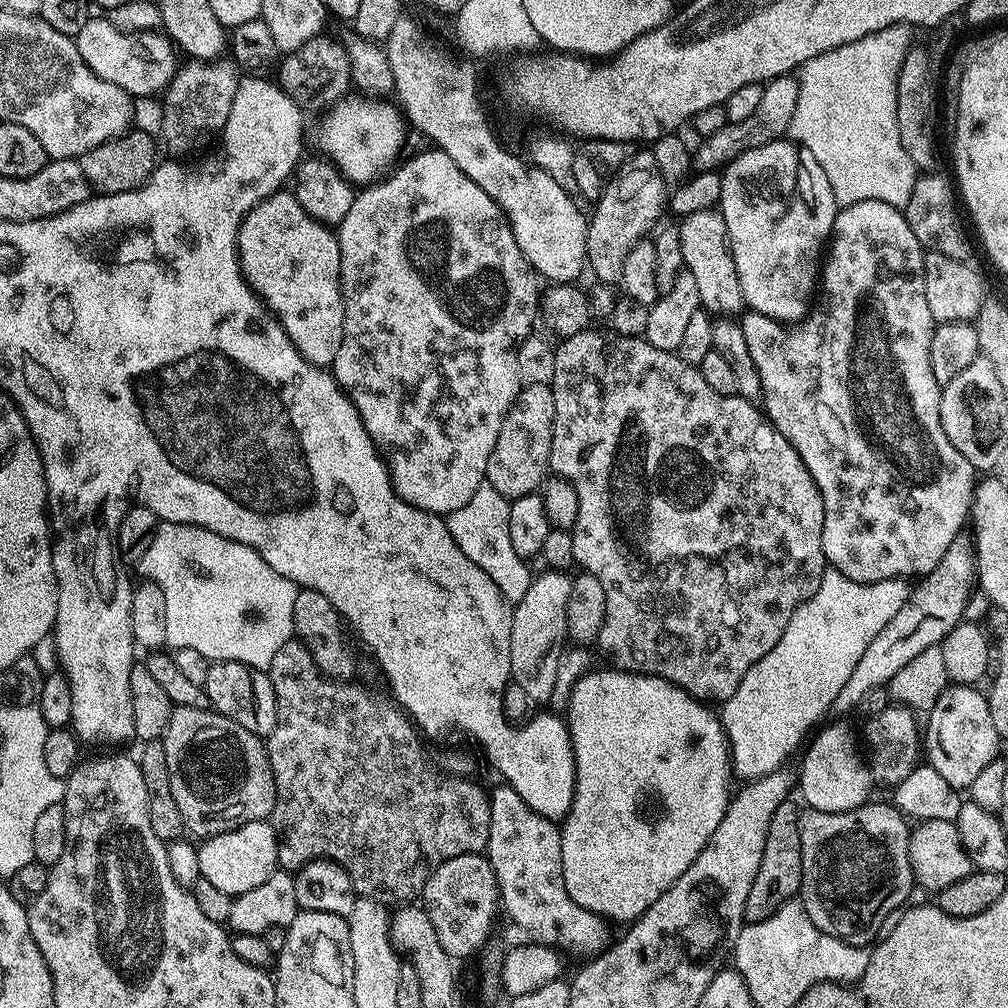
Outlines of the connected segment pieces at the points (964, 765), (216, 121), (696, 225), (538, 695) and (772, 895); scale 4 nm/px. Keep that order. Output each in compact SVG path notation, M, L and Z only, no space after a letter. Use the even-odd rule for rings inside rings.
M952 684L951 686L944 689L943 694L938 698L938 702L934 702L932 708L927 709L926 716L928 716L928 724L926 720L926 727L922 732L922 748L926 753L927 763L934 766L934 770L938 770L938 774L942 774L942 778L946 778L946 782L950 782L950 786L954 786L958 790L971 789L974 778L978 778L978 774L983 770L991 760L997 759L1001 755L1000 747L1002 747L1002 741L998 730L994 730L994 718L990 718L990 706L988 705L987 695L981 689L976 686L969 686L966 684Z
M203 61L186 63L189 65L183 63L174 73L162 96L164 108L160 140L162 144L164 142L168 154L176 158L184 158L180 156L200 149L213 135L214 138L223 131L239 84L238 76L230 68L218 68L219 65Z
M716 208L698 210L698 214L683 217L678 227L682 238L684 267L694 276L695 283L698 285L700 307L705 312L720 318L731 317L734 314L731 312L743 313L746 305L742 286L738 282L738 270L734 266L732 244L728 240L724 215Z
M544 570L544 573L533 575L526 594L522 594L522 598L517 602L511 609L512 621L510 622L510 674L512 675L511 680L509 680L506 690L504 691L504 715L509 718L517 718L516 716L524 716L523 718L528 718L533 715L537 710L543 709L545 705L551 701L552 691L556 685L556 679L558 678L558 666L560 665L560 660L564 657L566 651L566 643L569 639L568 635L568 623L566 622L566 606L570 602L570 586L572 585L572 576L569 575L567 571L564 570Z
M789 798L774 810L774 818L770 818L770 831L766 833L766 847L762 849L762 866L758 866L758 874L754 874L754 886L750 886L750 894L746 898L744 918L749 924L762 922L770 918L770 914L786 903L797 899L802 882L802 838L800 837L801 805Z

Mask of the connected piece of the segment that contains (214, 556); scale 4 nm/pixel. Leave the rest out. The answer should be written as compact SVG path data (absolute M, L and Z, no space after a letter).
M161 523L156 529L154 538L150 542L150 550L142 554L138 565L138 571L141 572L145 581L157 584L162 590L162 598L166 598L166 638L168 644L173 649L185 648L186 650L198 650L209 662L217 660L229 660L230 662L242 662L251 668L266 670L270 662L274 662L274 654L278 654L280 649L287 640L293 639L294 636L294 598L297 594L297 586L290 582L290 578L282 578L270 562L266 562L250 546L242 542L234 542L230 538L222 538L222 534L214 534L205 528L199 528L193 524L170 524Z

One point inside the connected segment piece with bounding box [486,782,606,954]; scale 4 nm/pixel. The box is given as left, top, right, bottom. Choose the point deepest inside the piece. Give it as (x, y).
(526, 856)

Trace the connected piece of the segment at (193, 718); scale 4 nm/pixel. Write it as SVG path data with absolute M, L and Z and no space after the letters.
M173 707L162 739L166 750L166 770L170 770L170 794L174 794L174 802L178 802L185 829L193 832L193 837L217 836L246 822L268 820L271 817L276 801L276 783L268 761L268 749L261 737L238 726L238 722L211 707Z

